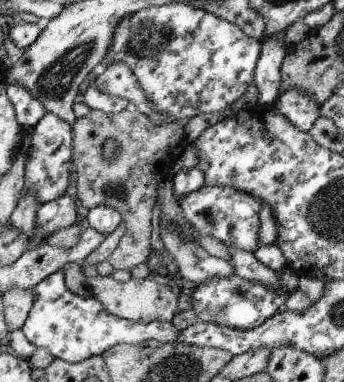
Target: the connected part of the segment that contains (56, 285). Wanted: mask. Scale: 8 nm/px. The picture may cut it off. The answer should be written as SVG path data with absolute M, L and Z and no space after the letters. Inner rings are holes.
M56 271L32 287L33 309L22 326L26 339L37 348L48 349L55 358L78 363L94 355L102 355L115 345L142 343L145 340L176 343L178 329L171 320L140 323L133 319L116 317L102 305L98 298L80 297L64 283L63 271Z

